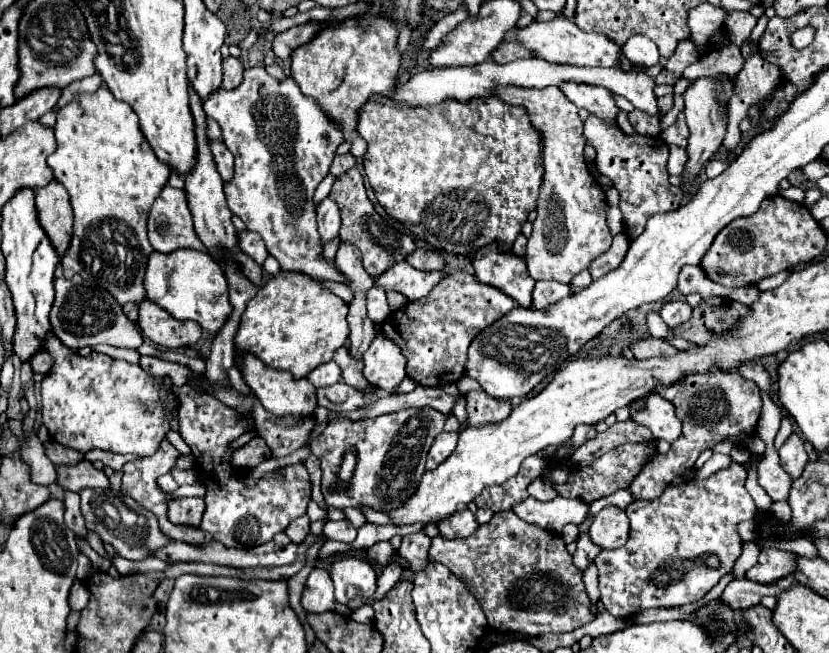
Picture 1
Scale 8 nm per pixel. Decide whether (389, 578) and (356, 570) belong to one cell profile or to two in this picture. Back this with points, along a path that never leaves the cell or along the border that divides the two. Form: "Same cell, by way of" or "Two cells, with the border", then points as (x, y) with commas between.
Two cells, with the border (365, 604), (366, 600), (374, 597), (374, 594), (377, 590), (377, 579), (379, 573)

